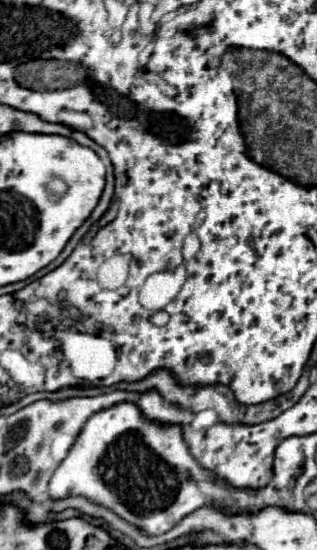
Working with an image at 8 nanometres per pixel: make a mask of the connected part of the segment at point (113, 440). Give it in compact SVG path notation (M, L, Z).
M119 402L93 414L48 487L54 500L69 494L87 496L147 534L163 534L185 514L207 504L227 508L229 512L259 510L273 504L273 482L259 490L229 486L191 456L179 424L167 426L147 420L133 402Z

